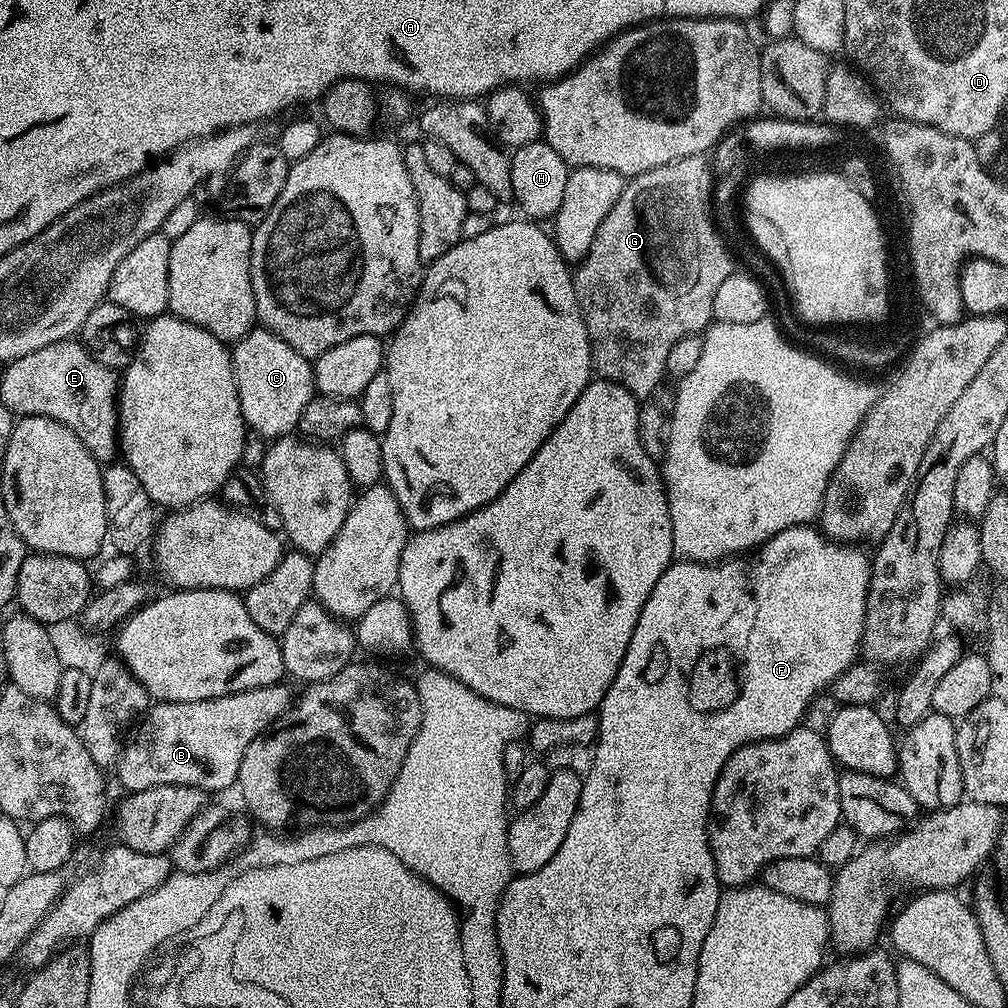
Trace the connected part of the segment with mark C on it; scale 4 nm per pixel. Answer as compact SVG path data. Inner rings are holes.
M263 326L253 327L252 331L247 332L241 340L235 341L231 353L238 402L245 425L251 431L253 428L258 435L265 436L265 441L268 442L295 433L302 418L302 410L306 410L306 402L310 402L312 397L317 395L313 365L305 356L298 354L294 346L282 342L282 338L278 338Z

